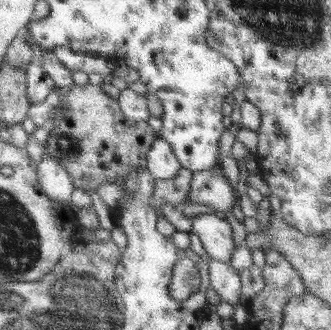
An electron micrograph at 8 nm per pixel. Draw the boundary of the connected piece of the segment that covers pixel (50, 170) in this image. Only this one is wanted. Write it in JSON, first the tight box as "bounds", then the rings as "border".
{"bounds":[39,149,75,207],"border":[[[46,149],[46,153],[40,163],[39,177],[43,188],[53,200],[67,203],[72,207],[73,191],[75,191],[75,182],[71,177],[69,168],[59,163],[53,154]]]}

